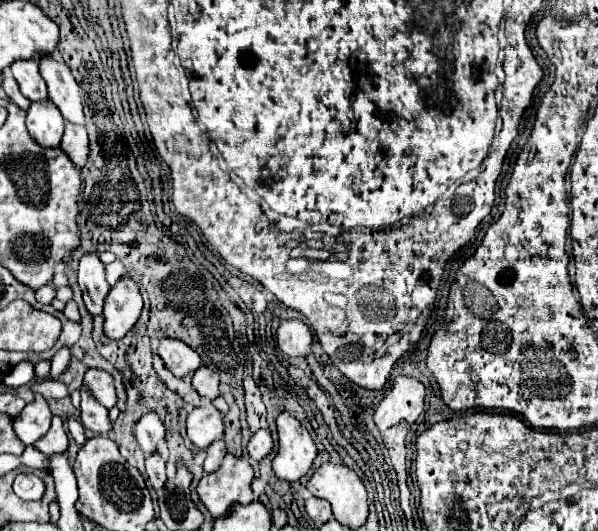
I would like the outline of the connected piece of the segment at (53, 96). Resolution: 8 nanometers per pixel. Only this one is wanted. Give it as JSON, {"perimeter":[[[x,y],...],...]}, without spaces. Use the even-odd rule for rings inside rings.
{"perimeter":[[[40,56],[38,64],[40,64],[40,74],[48,86],[48,98],[60,108],[64,120],[74,124],[84,124],[78,82],[74,80],[70,66],[56,56]]]}

